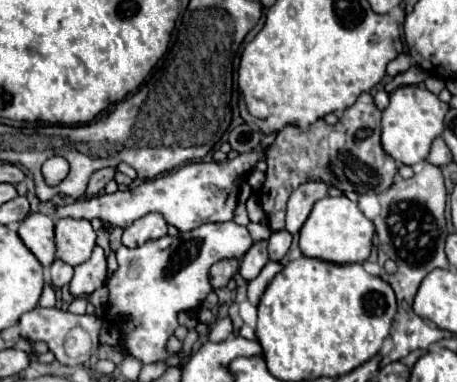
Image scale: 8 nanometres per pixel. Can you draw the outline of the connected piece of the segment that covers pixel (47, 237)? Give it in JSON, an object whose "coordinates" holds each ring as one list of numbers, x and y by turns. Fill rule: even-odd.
{"coordinates":[[33,213,25,217,19,225,19,237,25,247,37,257,43,267,49,267,55,261,55,243,53,243,53,219,43,213]]}

